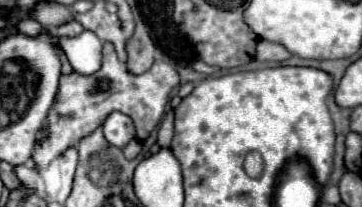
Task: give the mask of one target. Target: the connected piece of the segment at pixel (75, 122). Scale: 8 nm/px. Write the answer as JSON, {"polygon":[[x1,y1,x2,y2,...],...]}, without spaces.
{"polygon":[[105,43,103,45,103,67,99,73,93,75,63,75,59,81,59,93,57,99,49,111,47,127,49,137,37,141,33,163,41,171,45,169,57,155,61,155,67,147,71,147,81,137,89,135,99,123,105,121,105,117,113,111,121,111,129,115,135,121,137,127,137,139,143,141,149,137,149,133,159,125,165,107,169,103,169,93,179,85,179,73,177,69,167,61,155,61,153,67,141,75,131,75,125,65,117,59,115,49]]}

